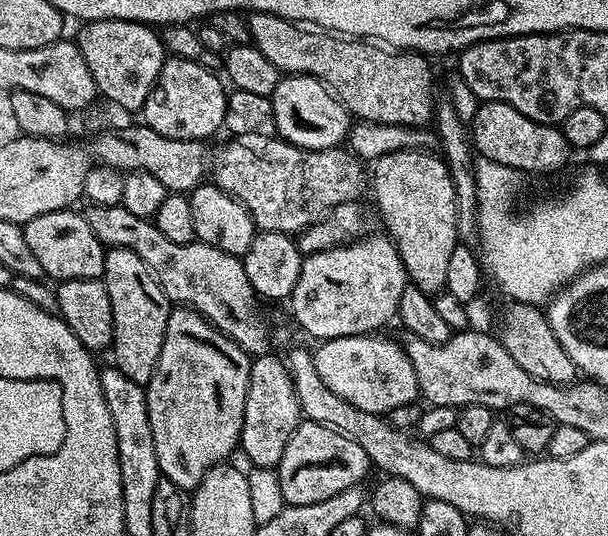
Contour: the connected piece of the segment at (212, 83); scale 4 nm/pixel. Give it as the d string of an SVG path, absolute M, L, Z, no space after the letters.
M166 58L155 89L151 89L143 108L144 126L155 129L155 133L163 133L163 137L208 140L208 135L220 132L225 125L227 87L223 79L221 84L220 78L218 72L195 65L195 61Z

